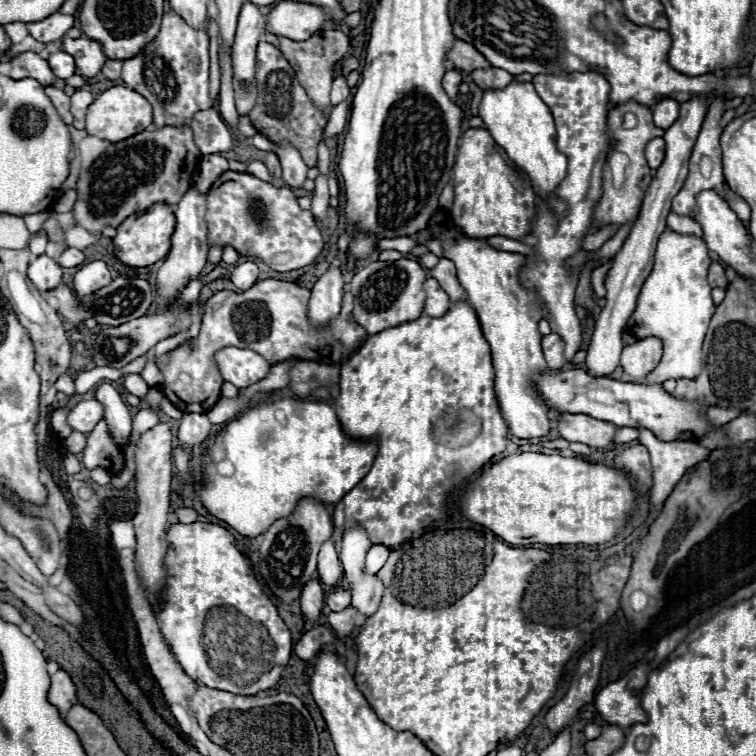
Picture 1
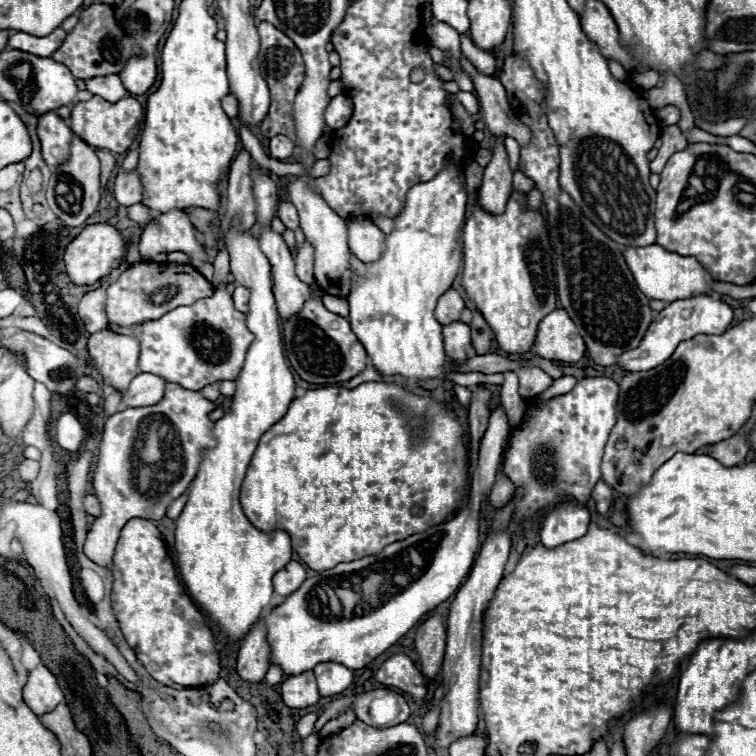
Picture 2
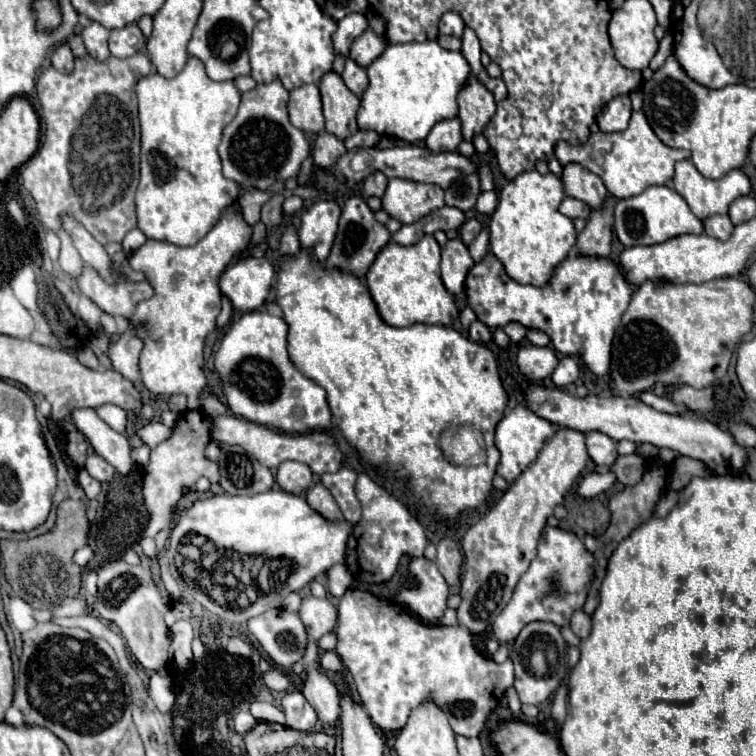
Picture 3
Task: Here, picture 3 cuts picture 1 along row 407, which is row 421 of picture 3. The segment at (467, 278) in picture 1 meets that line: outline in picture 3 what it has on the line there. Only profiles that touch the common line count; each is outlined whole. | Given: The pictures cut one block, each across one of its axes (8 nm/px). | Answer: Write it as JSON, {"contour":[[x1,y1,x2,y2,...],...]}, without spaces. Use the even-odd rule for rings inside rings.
{"contour":[[516,406,510,412,506,412,504,418,496,426,496,448,500,450,498,474,504,476,508,482,516,480,516,476,520,476,520,472,524,472,524,468,528,468,536,460,544,442,550,440,552,436,554,436,552,424,532,414,526,406]]}

